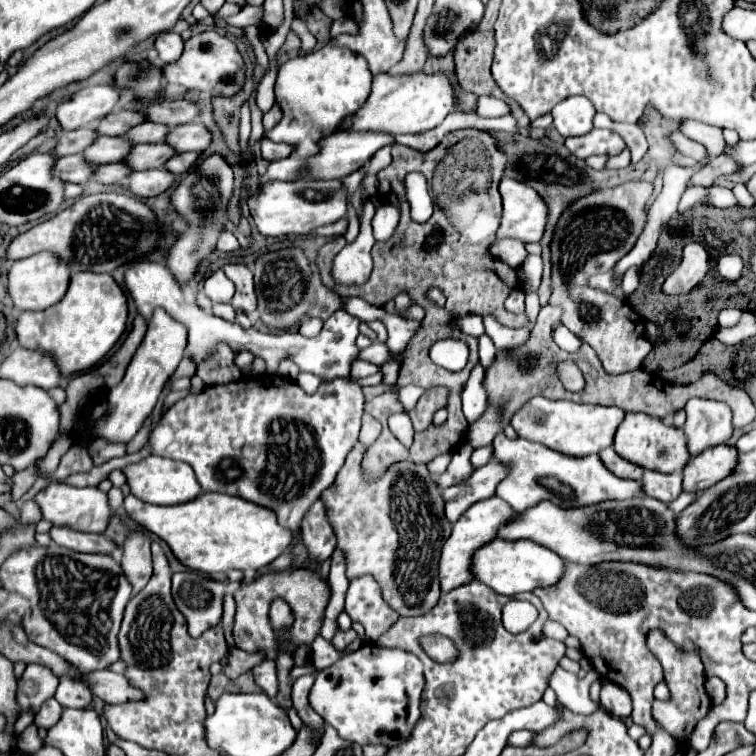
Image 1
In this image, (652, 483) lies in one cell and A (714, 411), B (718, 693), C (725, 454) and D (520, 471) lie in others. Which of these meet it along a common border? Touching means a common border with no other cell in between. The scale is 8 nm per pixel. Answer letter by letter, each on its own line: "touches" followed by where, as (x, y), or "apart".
A: apart
B: apart
C: touches (682, 481)
D: touches (643, 487)

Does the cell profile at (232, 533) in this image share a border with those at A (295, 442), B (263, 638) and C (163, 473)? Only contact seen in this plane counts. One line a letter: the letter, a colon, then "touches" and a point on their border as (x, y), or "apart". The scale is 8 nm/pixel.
A: touches (255, 503)
B: touches (261, 571)
C: touches (164, 504)

